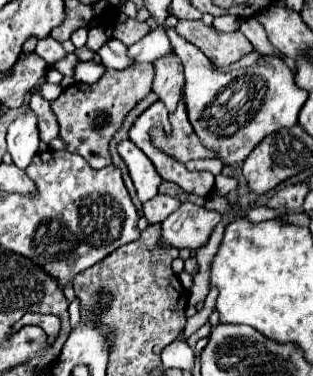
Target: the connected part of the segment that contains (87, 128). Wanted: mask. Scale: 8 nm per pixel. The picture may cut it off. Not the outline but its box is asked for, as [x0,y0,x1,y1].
[51,64,153,170]

